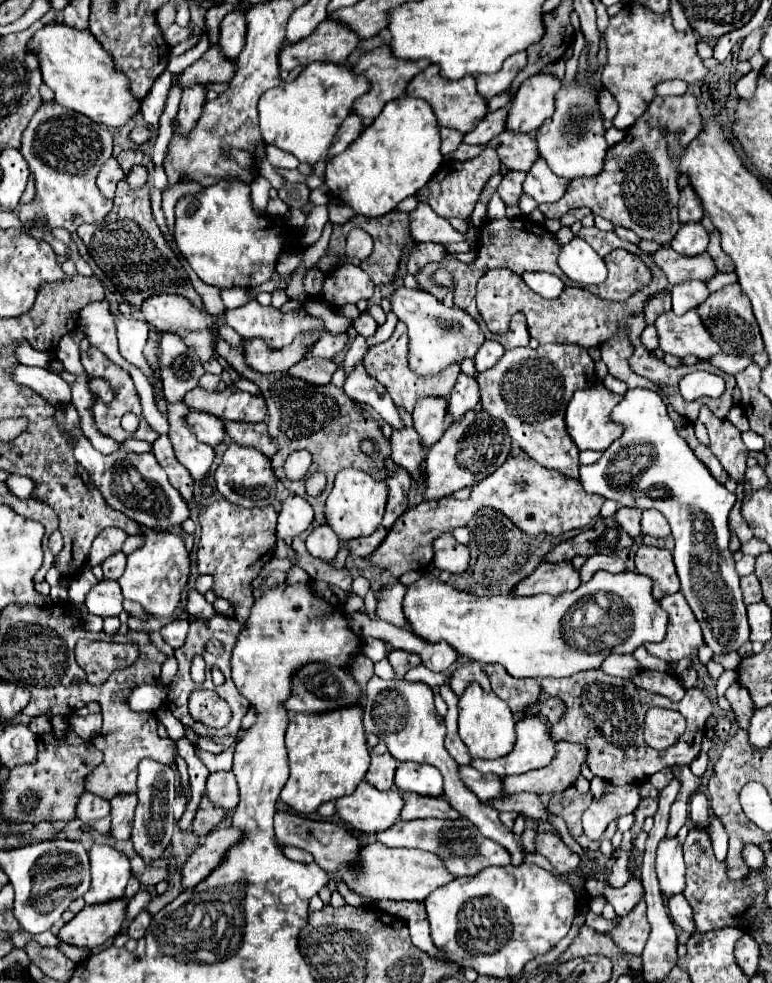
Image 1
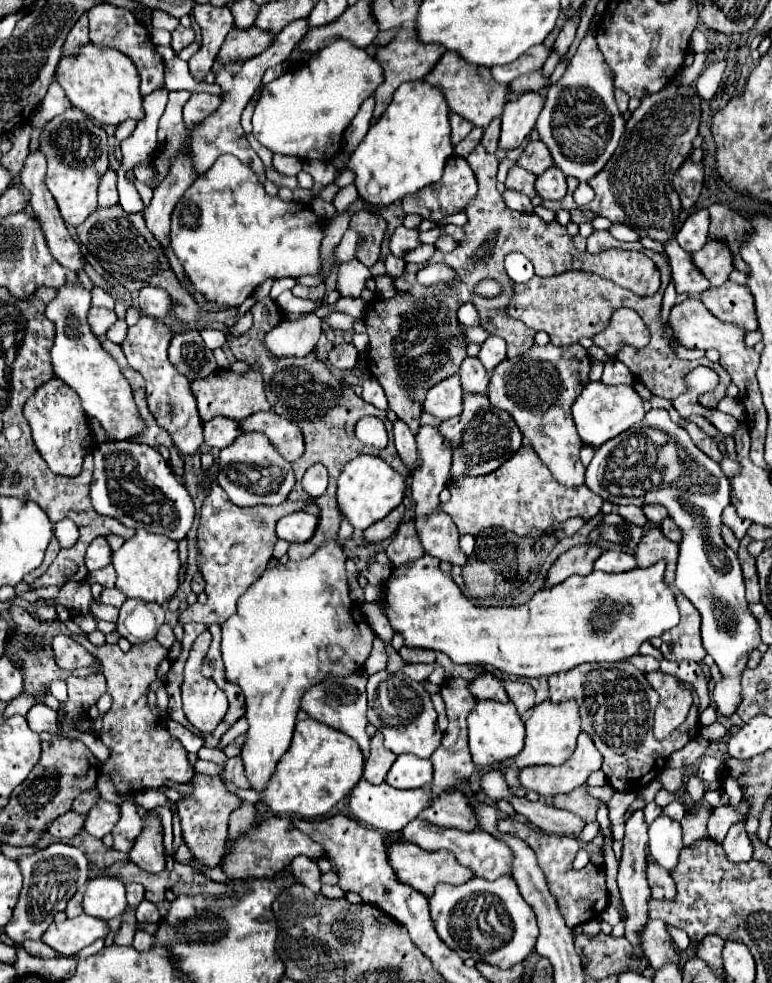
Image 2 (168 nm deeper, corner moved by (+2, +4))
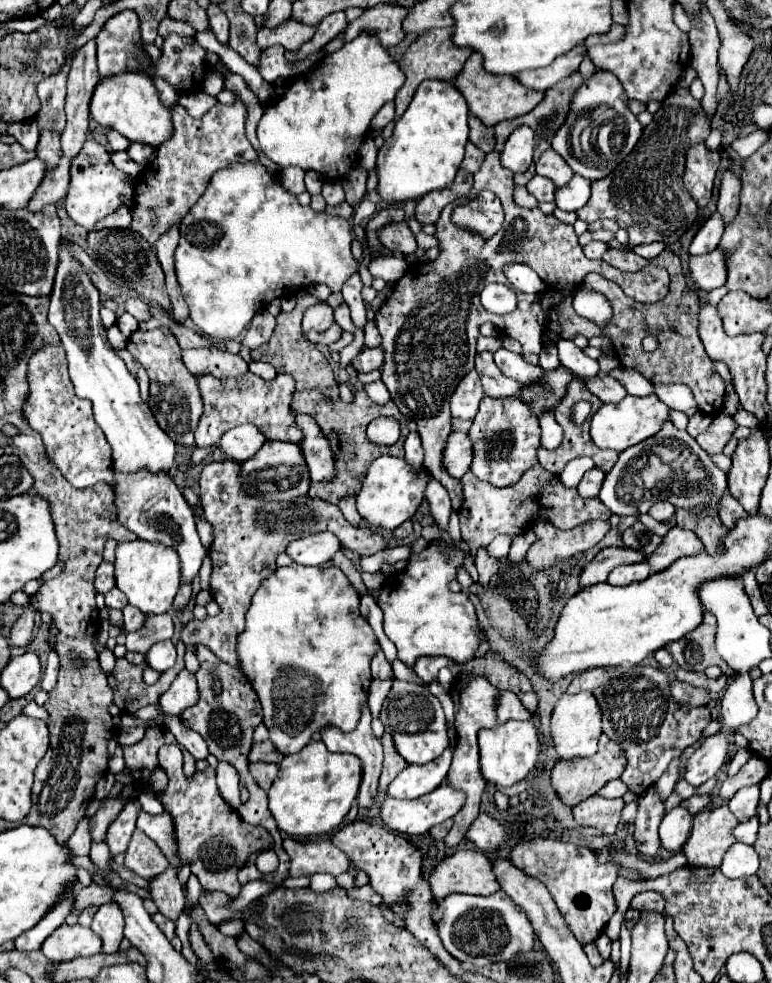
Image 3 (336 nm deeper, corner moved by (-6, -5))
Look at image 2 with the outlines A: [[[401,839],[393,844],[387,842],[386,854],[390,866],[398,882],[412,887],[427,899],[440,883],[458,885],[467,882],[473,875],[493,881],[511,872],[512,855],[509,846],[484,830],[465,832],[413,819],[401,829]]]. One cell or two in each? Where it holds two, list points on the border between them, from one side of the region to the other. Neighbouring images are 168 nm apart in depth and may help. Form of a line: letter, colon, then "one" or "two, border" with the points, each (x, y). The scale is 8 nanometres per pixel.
A: two, border (402, 841), (410, 841), (426, 851), (435, 851), (442, 848), (448, 849), (473, 874)

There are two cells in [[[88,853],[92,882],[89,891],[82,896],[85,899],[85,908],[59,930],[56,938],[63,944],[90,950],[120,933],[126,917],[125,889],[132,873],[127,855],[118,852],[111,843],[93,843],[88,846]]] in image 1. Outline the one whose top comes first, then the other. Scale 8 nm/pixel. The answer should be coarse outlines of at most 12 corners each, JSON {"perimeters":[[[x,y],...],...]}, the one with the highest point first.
{"perimeters":[[[88,846],[92,882],[85,905],[126,900],[127,855]],[[126,900],[85,905],[59,930],[90,950],[118,936]]]}

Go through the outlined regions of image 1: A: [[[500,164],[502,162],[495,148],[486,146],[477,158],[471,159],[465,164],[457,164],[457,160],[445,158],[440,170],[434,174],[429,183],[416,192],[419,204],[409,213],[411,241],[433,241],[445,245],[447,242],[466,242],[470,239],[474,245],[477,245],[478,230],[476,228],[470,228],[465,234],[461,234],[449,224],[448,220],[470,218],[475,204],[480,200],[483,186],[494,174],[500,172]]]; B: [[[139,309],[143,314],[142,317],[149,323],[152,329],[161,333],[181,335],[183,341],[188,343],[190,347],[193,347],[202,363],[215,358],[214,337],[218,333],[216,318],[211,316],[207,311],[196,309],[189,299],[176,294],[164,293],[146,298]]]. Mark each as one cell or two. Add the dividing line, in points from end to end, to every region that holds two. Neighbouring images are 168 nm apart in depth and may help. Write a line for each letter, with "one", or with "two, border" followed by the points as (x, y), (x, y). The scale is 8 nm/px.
A: two, border (419, 203), (426, 203), (447, 221)
B: one

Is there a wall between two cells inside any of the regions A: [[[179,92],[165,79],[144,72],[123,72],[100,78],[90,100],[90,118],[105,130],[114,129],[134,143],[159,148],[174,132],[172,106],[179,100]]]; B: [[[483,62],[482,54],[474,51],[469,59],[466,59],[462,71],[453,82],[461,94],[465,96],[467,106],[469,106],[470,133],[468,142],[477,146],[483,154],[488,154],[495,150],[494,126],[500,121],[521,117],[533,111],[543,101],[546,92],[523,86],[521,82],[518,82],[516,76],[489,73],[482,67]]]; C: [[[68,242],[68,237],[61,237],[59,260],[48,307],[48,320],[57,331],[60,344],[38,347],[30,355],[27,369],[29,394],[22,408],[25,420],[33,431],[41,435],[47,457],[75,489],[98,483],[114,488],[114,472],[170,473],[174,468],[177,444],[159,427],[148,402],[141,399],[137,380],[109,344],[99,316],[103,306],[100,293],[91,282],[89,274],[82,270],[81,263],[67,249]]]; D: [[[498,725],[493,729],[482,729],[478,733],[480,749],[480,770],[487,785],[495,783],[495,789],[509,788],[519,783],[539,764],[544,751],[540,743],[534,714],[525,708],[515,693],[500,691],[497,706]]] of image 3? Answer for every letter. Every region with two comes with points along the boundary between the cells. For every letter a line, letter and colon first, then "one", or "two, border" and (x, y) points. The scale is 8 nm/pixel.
A: two, border (152, 76), (151, 80), (158, 97), (166, 105), (171, 106)
B: two, border (470, 114), (474, 114), (485, 124), (493, 127)
C: two, border (61, 343), (73, 389), (91, 403), (94, 421), (110, 447), (114, 471)
D: two, border (532, 719), (509, 719), (498, 724)

